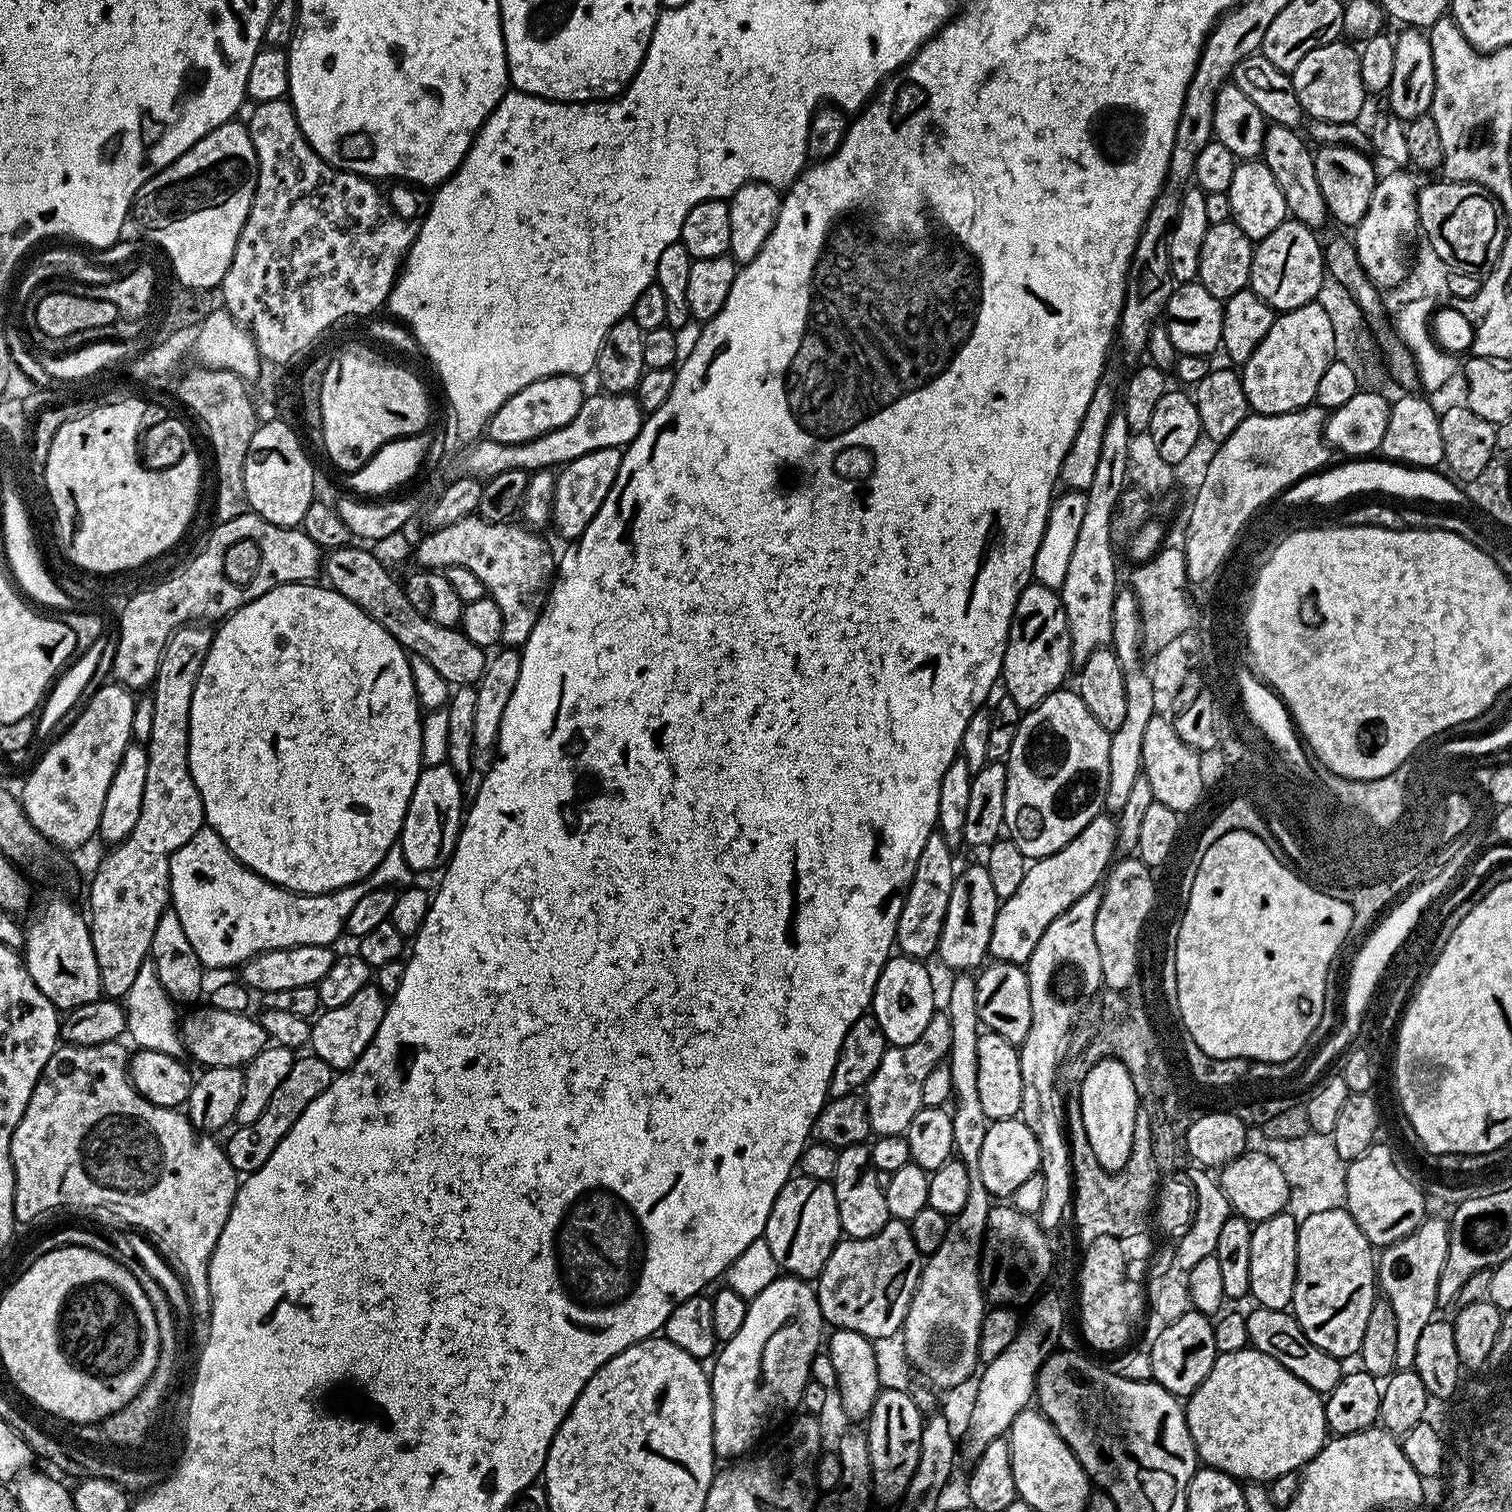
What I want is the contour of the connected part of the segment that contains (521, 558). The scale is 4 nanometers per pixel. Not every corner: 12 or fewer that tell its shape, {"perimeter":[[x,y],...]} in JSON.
{"perimeter":[[479,514],[421,535],[424,570],[466,566],[519,649],[558,560],[531,527]]}

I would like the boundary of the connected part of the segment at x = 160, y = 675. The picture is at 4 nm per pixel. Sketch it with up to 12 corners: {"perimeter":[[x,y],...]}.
{"perimeter":[[213,635],[168,637],[142,810],[90,879],[103,995],[123,998],[206,824],[190,702]]}

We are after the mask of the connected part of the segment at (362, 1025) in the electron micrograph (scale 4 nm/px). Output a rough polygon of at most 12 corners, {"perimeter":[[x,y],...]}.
{"perimeter":[[369,982],[311,1021],[311,1055],[351,1068],[387,1008]]}

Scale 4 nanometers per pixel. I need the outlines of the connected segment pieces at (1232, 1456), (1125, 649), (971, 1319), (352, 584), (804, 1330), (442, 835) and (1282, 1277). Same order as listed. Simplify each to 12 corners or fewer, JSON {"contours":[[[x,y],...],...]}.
{"contours":[[[1251,1346],[1187,1397],[1199,1463],[1239,1482],[1300,1472],[1324,1400]],[[1117,589],[1111,647],[1123,670],[1125,721],[1111,733],[1105,809],[1119,813],[1142,774],[1154,716],[1140,611]],[[969,1197],[923,1263],[901,1331],[940,1390],[980,1362],[992,1197]],[[367,547],[331,549],[334,591],[426,658],[450,686],[479,684],[485,649],[435,625]],[[780,1274],[710,1368],[712,1449],[744,1458],[821,1351],[815,1287]],[[448,763],[421,767],[398,847],[413,873],[451,861],[466,808]],[[1287,1210],[1255,1221],[1251,1299],[1291,1309],[1300,1225]]]}

